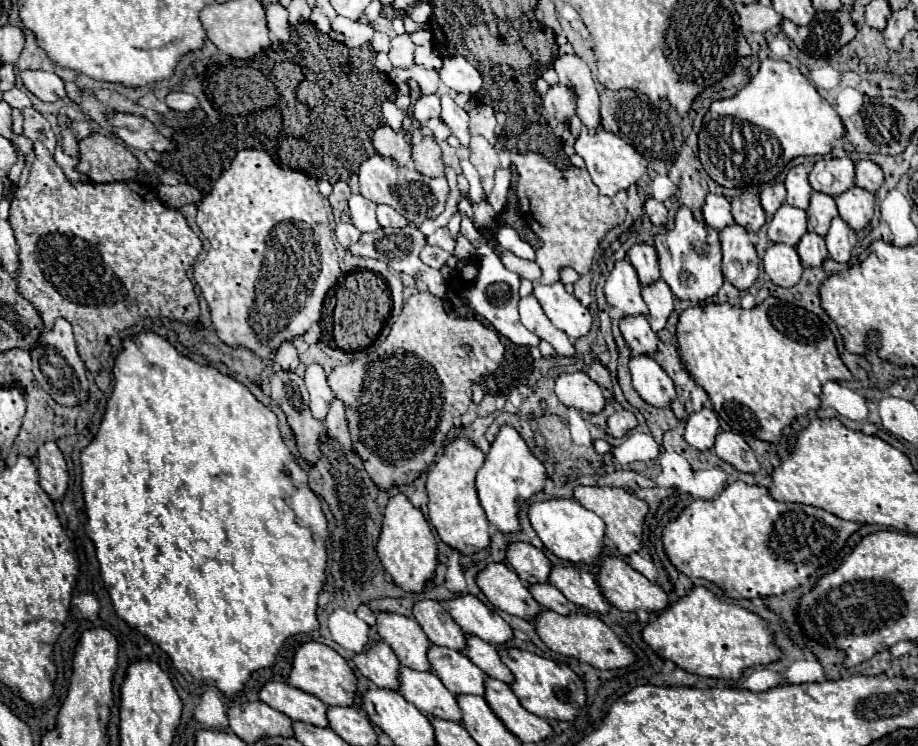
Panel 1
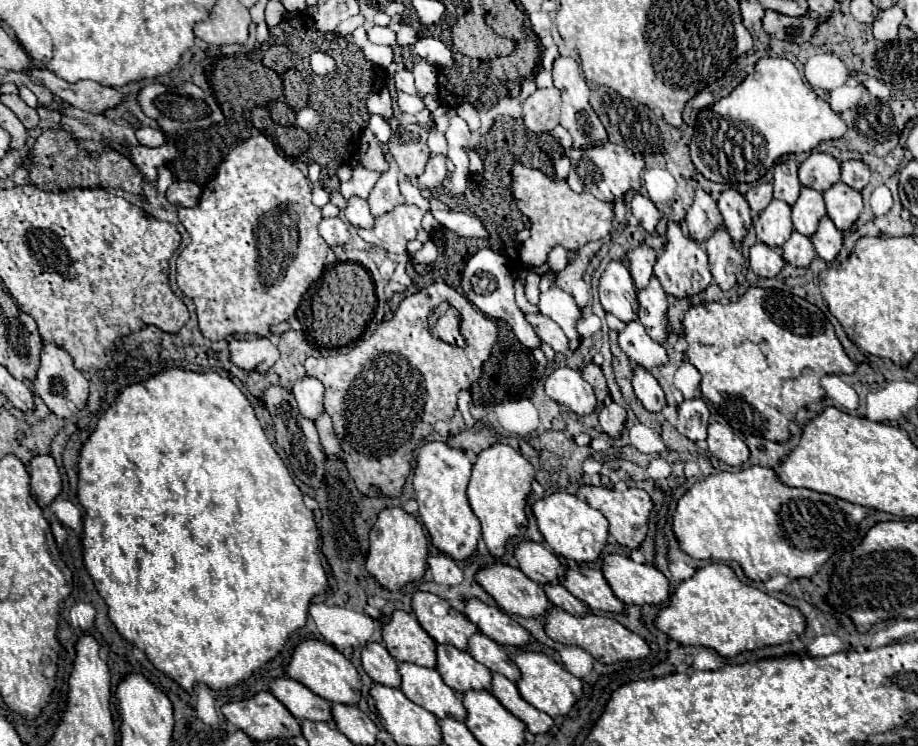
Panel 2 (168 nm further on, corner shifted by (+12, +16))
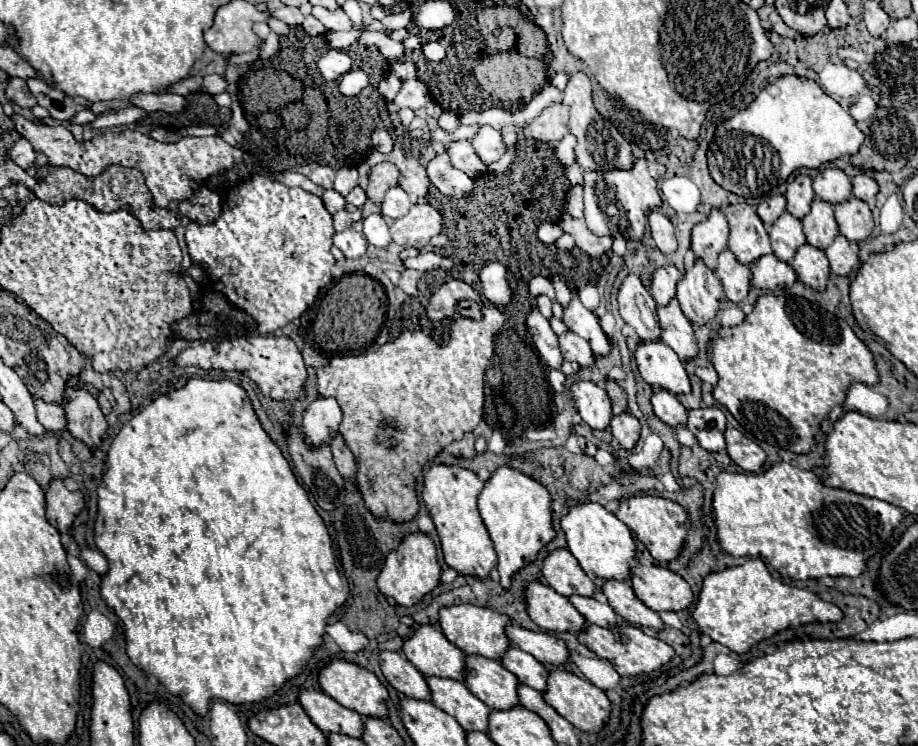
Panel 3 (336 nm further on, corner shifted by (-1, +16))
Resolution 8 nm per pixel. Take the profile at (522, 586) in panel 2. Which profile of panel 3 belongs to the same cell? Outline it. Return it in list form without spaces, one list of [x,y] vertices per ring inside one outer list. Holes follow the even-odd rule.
[[[530,582],[526,588],[528,614],[542,628],[550,632],[582,632],[588,622],[572,606],[572,602],[560,596],[550,586],[540,582]]]

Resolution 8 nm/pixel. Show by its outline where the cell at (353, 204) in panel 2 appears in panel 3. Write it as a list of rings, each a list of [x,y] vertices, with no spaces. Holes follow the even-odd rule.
[[[372,214],[372,216],[364,218],[364,236],[376,248],[388,248],[390,242],[392,242],[390,232],[388,232],[388,226],[382,220],[380,214]]]

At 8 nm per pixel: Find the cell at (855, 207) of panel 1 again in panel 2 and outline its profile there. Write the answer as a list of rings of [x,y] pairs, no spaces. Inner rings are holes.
[[[845,182],[833,184],[829,190],[823,192],[825,206],[829,218],[835,222],[839,230],[849,230],[853,222],[863,212],[863,198],[861,192],[847,186]]]

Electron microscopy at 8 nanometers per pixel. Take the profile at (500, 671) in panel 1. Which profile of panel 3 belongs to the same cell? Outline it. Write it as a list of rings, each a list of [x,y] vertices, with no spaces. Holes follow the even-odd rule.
[[[510,646],[506,654],[500,660],[512,674],[518,676],[518,680],[538,692],[546,692],[546,680],[548,680],[548,670],[542,662],[538,662],[532,654]]]

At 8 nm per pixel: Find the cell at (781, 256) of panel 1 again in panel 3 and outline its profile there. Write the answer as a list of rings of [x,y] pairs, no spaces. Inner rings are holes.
[[[768,254],[758,260],[750,282],[760,290],[786,290],[796,282],[796,272],[790,268],[790,264],[780,262],[774,254]]]

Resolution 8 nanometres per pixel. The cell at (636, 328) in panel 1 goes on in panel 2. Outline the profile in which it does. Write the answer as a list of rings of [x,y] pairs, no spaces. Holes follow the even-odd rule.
[[[639,320],[625,324],[625,330],[619,332],[619,346],[633,364],[641,364],[649,370],[667,362],[665,348],[661,344],[657,344],[645,332],[645,328]]]

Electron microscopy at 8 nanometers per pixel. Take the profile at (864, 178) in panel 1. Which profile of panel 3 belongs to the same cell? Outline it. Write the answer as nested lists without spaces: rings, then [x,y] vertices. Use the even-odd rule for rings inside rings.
[[[858,174],[856,178],[852,178],[852,194],[868,204],[874,202],[876,194],[878,194],[878,184],[872,176],[868,174]]]

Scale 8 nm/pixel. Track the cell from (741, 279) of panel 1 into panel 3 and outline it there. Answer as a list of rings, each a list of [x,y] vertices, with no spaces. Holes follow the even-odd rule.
[[[728,248],[718,258],[716,276],[720,278],[724,292],[726,292],[730,302],[738,304],[738,302],[746,300],[748,288],[750,288],[750,270],[748,270],[748,266],[740,264],[732,256],[732,252],[728,252]]]

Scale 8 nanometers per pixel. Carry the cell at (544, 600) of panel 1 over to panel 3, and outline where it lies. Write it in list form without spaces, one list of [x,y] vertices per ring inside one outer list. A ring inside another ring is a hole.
[[[576,594],[570,596],[570,602],[588,620],[588,624],[596,624],[596,626],[602,626],[602,628],[618,626],[616,612],[604,602],[598,602],[598,600],[586,598],[586,596],[576,596]]]

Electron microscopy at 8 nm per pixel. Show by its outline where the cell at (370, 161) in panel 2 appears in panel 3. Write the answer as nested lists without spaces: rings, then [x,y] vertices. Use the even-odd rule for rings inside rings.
[[[382,162],[372,166],[370,172],[370,184],[366,188],[368,200],[372,200],[374,204],[380,204],[386,190],[390,186],[396,186],[400,182],[400,172],[396,172],[396,166],[392,166],[390,162]]]

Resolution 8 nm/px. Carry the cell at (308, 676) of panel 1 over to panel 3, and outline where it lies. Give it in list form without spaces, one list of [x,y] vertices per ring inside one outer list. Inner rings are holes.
[[[332,660],[318,676],[320,686],[326,694],[338,700],[342,706],[358,712],[360,716],[368,718],[386,718],[388,716],[388,690],[386,686],[366,668],[360,668],[346,660]]]

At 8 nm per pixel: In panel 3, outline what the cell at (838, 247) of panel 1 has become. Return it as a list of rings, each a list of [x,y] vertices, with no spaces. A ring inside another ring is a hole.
[[[840,234],[824,252],[830,262],[832,274],[836,274],[836,276],[850,276],[852,270],[860,264],[856,248],[852,248],[852,244],[848,240],[844,240],[844,236],[840,236]]]

